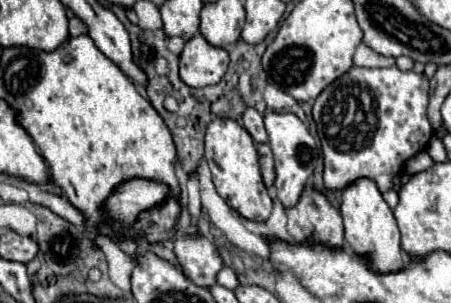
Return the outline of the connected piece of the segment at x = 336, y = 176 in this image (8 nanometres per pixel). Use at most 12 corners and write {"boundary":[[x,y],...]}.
{"boundary":[[351,67],[313,119],[325,187],[381,193],[433,137],[429,79]]}

